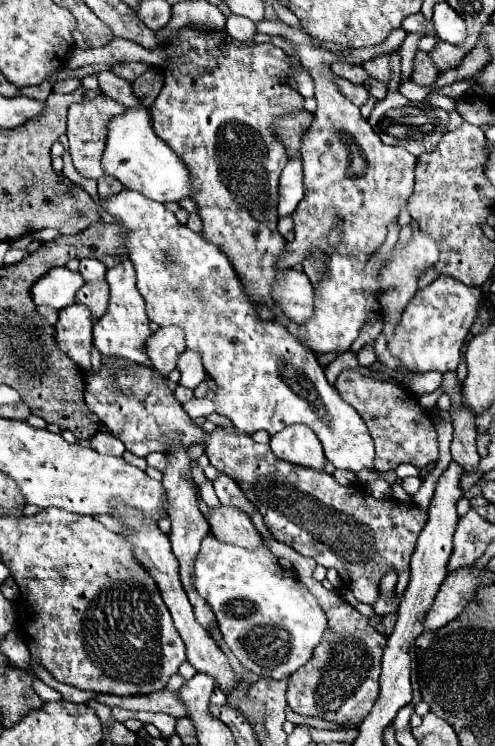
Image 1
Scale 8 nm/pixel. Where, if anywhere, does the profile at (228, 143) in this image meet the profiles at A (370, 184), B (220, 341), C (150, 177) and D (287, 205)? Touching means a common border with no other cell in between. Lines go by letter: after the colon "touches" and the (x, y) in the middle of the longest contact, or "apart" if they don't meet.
A: touches (281, 256)
B: touches (231, 265)
C: touches (177, 157)
D: touches (278, 188)

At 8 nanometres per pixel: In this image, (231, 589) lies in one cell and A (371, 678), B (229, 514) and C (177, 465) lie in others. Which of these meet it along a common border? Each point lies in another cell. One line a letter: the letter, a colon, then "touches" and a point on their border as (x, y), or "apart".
A: touches (323, 632)
B: touches (235, 544)
C: touches (195, 586)

